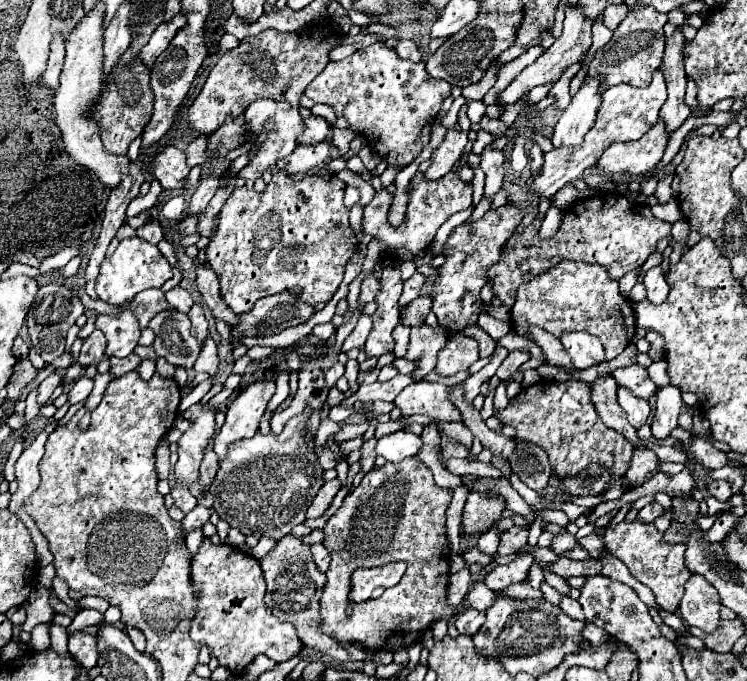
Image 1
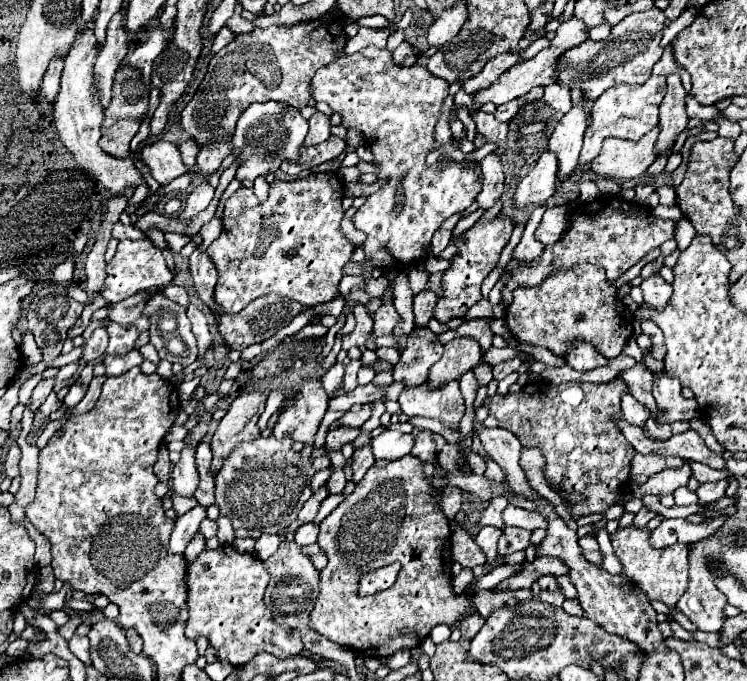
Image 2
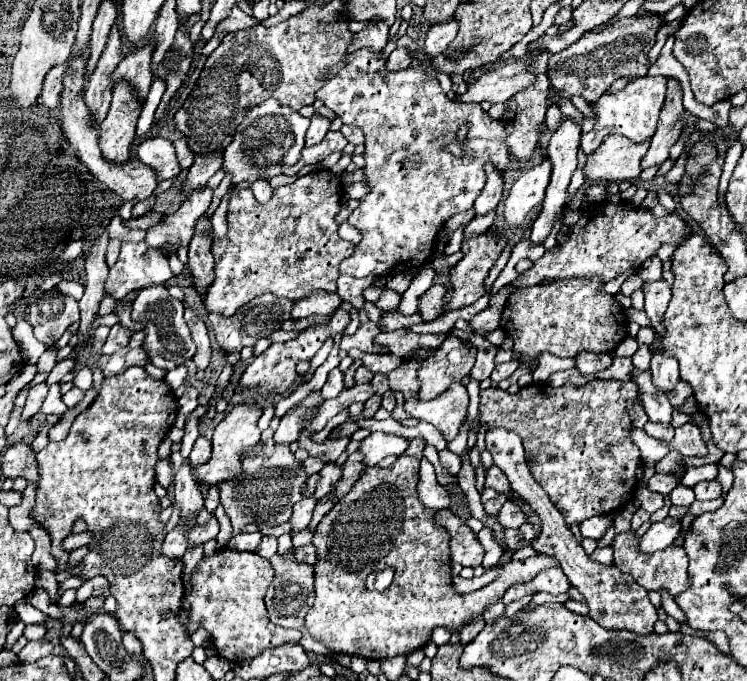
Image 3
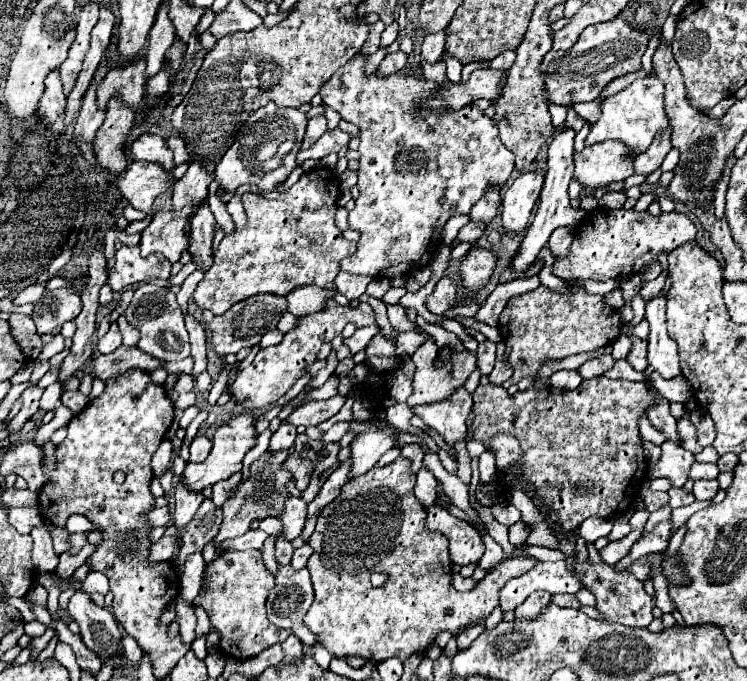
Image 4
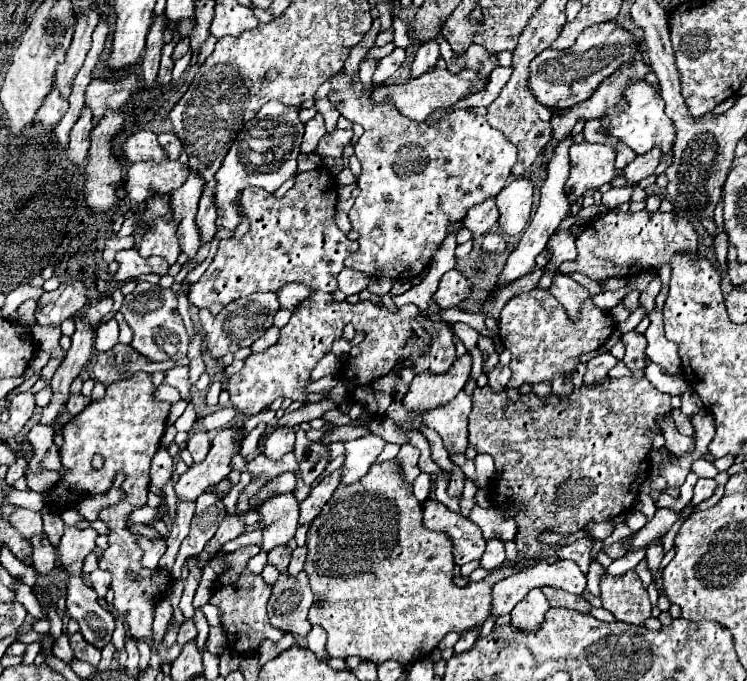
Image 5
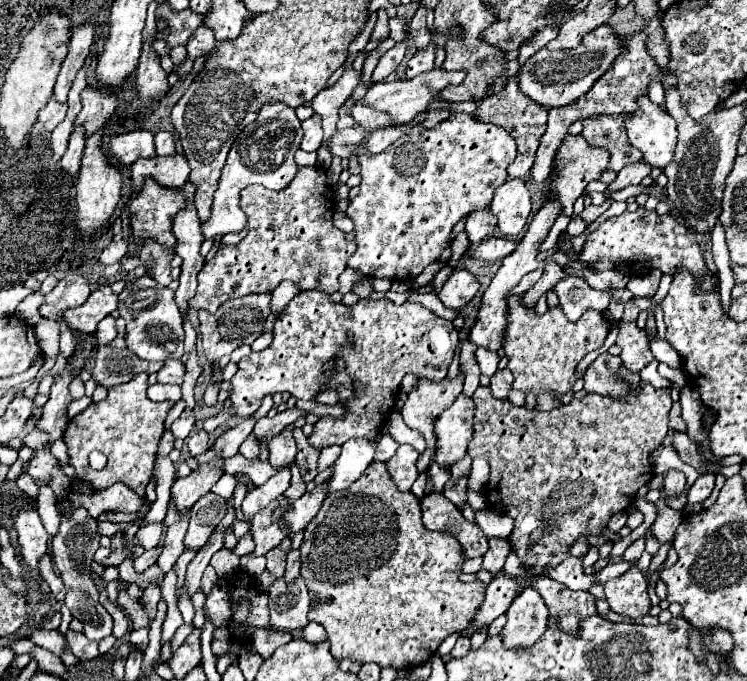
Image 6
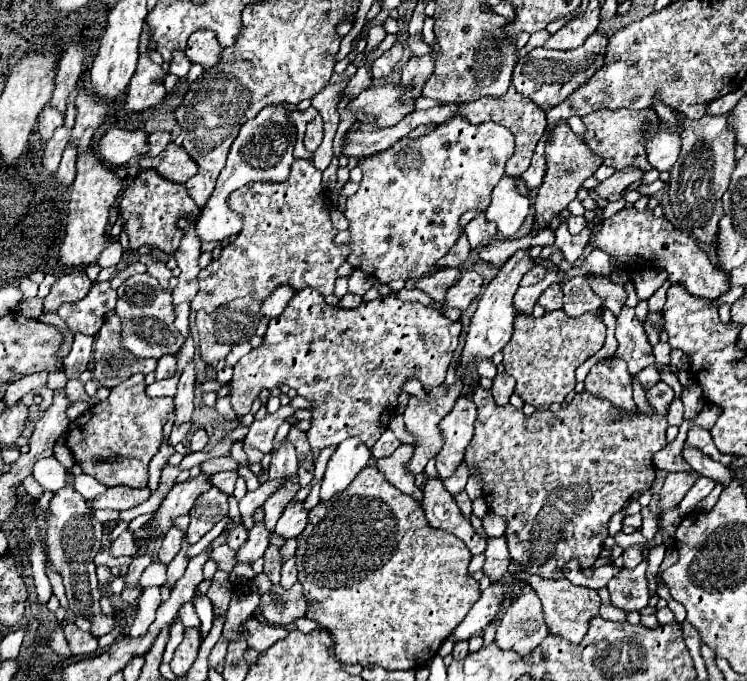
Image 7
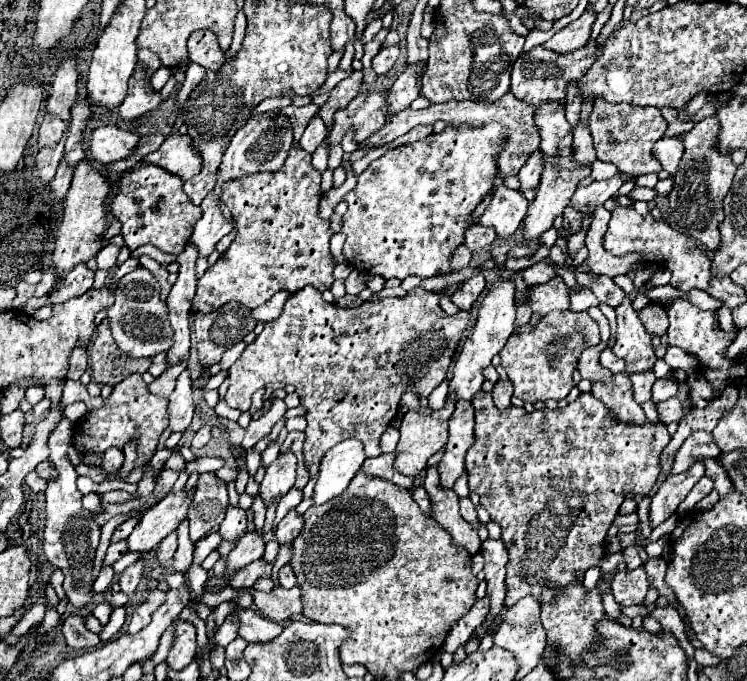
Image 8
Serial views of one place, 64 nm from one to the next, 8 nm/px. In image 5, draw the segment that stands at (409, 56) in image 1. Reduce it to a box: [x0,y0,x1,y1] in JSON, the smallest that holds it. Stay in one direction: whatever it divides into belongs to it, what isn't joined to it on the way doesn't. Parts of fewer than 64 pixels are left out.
[372,48,406,84]

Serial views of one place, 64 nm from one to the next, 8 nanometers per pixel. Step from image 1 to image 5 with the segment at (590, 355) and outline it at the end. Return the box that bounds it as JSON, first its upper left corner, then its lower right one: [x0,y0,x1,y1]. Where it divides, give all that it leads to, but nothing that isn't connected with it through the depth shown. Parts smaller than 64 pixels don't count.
[584,352,618,386]

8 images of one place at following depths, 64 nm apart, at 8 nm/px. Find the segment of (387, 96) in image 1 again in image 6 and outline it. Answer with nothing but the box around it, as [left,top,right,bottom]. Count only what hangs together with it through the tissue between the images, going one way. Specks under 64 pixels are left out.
[346,102,516,280]

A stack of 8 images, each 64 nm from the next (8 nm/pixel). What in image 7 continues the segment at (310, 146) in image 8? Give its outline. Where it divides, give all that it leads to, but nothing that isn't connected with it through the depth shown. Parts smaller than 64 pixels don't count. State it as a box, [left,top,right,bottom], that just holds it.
[304,116,322,152]

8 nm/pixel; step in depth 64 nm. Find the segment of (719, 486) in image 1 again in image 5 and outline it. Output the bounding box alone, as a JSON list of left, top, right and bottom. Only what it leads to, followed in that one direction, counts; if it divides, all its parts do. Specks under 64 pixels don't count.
[692,478,716,504]

